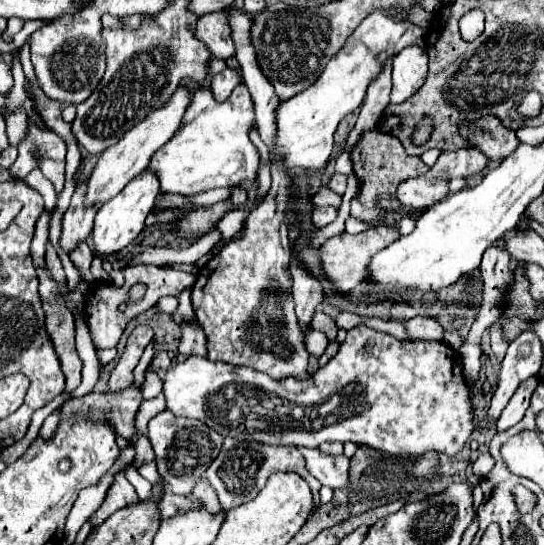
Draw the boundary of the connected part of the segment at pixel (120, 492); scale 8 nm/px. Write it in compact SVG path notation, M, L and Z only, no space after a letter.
M121 470L119 474L115 474L115 486L109 486L105 502L101 504L101 508L89 518L91 526L97 528L99 524L103 524L111 514L115 514L117 510L139 502L137 492L134 487L129 484L129 480L125 478L125 470Z

